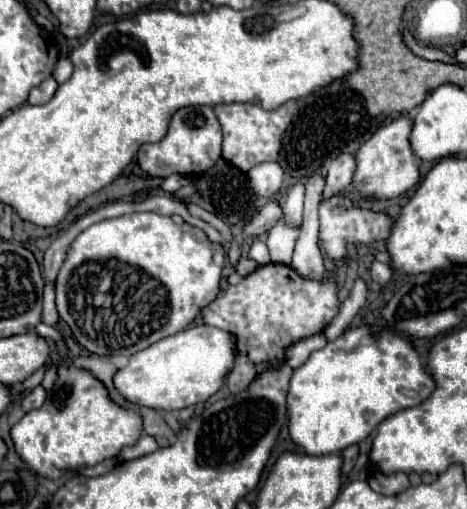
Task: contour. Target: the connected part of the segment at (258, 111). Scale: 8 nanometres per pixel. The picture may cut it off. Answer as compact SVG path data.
M289 100L275 110L265 110L259 104L251 104L251 102L235 102L235 104L215 106L215 114L223 126L223 154L221 156L233 166L237 166L241 172L247 172L259 162L277 160L277 154L281 148L281 136L287 124L291 124L291 118L299 114L299 100Z

